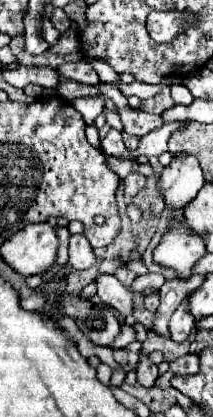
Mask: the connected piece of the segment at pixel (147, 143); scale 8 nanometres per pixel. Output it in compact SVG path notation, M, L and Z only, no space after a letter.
M171 122L171 124L165 124L161 128L155 128L153 132L149 132L147 136L141 138L137 154L145 154L145 156L159 156L159 154L163 154L168 150L168 140L171 132L175 128L183 128L183 124L185 122Z

